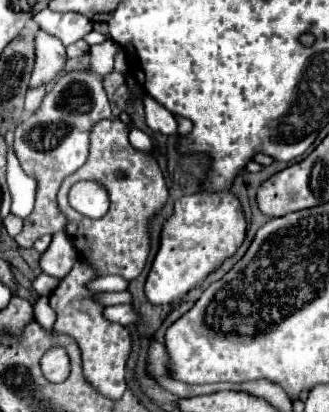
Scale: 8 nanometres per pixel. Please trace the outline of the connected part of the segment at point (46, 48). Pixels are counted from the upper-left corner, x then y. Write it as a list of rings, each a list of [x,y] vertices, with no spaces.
[[[37,29],[35,33],[35,55],[37,59],[35,59],[33,75],[29,81],[31,87],[47,85],[49,81],[53,81],[67,61],[63,43],[43,29]]]

